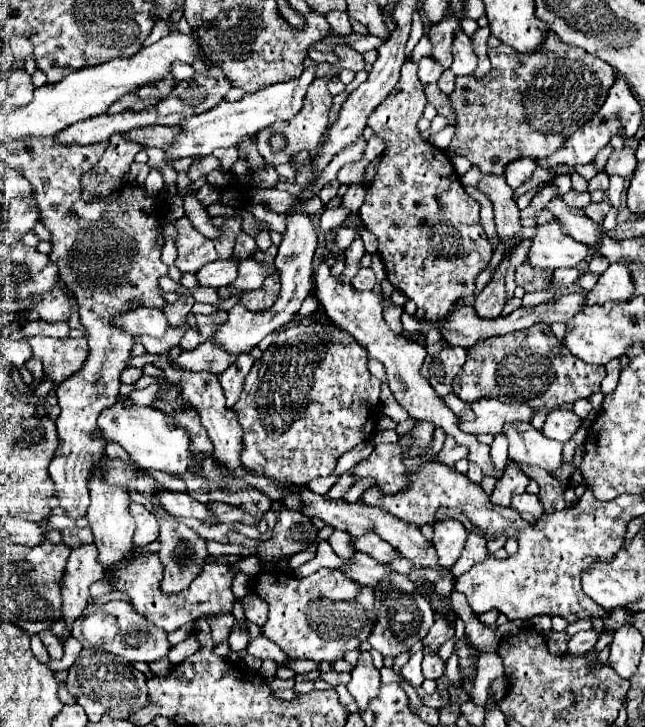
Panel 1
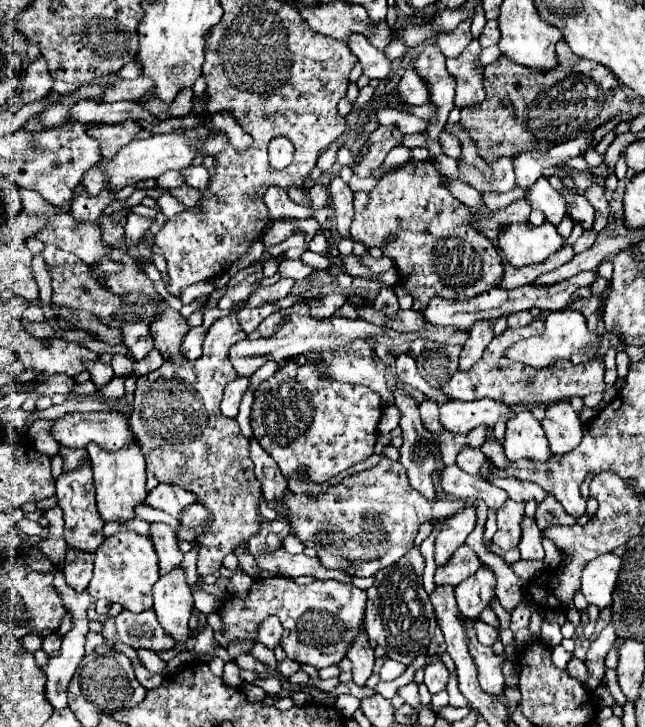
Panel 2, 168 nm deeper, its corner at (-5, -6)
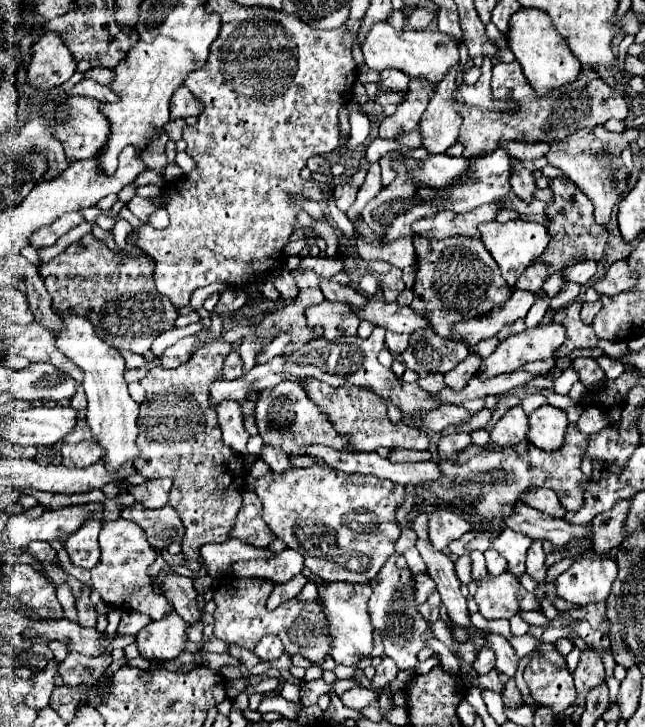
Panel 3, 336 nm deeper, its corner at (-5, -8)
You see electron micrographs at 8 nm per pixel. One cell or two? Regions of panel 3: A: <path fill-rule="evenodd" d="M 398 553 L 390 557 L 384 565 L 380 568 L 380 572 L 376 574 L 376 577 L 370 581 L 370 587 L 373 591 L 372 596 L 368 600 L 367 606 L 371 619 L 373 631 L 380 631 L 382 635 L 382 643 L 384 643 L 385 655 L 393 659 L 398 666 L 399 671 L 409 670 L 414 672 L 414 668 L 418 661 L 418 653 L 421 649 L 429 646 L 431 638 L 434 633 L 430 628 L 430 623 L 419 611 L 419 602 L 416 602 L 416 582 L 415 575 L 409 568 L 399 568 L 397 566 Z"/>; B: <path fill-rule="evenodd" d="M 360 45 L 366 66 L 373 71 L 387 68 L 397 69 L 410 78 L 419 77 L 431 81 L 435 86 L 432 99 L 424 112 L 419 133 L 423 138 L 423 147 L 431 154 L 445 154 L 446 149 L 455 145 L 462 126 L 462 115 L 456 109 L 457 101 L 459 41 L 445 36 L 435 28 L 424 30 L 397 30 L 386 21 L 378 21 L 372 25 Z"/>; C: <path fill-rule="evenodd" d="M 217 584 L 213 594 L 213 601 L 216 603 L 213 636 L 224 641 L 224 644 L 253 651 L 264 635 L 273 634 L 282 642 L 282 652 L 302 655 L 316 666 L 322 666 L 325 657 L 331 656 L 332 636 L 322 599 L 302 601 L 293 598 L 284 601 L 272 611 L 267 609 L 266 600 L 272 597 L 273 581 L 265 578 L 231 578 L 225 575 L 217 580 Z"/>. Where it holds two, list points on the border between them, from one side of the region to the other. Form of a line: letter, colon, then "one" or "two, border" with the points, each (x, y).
A: one
B: two, border (457, 64), (453, 65), (444, 74), (437, 83), (437, 86)
C: one

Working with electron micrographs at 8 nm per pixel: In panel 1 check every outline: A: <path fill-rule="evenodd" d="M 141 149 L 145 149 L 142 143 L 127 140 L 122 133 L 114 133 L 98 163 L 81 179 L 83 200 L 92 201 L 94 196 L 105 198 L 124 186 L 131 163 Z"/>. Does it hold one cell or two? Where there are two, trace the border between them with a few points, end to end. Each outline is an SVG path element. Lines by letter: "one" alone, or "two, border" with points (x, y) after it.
A: one

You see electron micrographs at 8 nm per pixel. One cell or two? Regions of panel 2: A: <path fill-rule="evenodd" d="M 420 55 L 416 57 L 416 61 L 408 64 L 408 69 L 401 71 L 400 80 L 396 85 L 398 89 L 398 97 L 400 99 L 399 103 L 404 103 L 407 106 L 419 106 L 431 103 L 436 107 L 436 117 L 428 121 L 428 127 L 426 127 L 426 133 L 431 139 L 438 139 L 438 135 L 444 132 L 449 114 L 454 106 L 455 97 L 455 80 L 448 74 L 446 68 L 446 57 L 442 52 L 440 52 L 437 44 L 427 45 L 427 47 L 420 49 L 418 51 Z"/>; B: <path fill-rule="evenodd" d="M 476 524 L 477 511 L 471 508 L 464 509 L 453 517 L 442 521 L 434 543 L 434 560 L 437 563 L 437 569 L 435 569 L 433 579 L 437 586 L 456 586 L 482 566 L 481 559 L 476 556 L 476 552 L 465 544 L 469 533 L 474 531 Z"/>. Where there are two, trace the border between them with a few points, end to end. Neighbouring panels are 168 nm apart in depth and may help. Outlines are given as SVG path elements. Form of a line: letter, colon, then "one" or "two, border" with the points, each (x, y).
A: two, border (411, 63), (412, 68), (424, 81), (428, 92), (428, 102)
B: two, border (465, 544), (458, 546), (443, 565), (437, 566)

